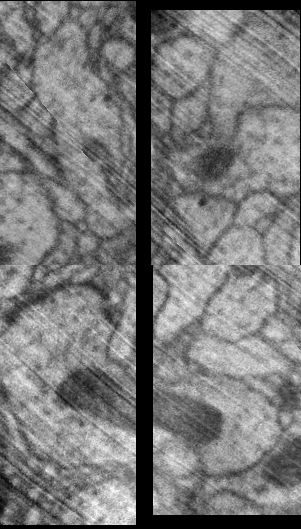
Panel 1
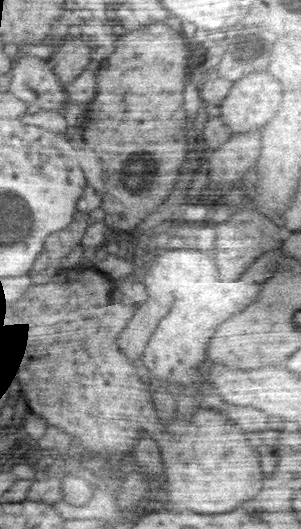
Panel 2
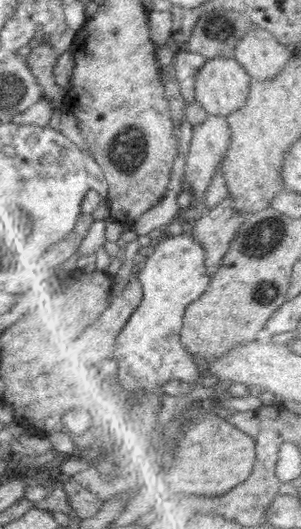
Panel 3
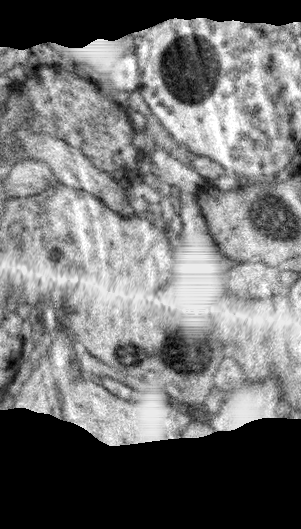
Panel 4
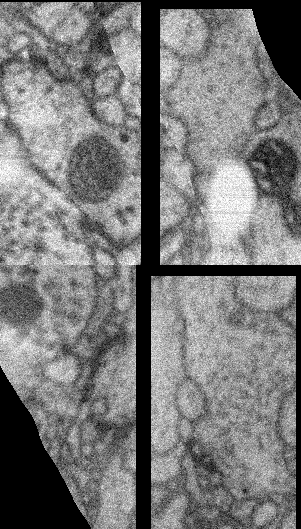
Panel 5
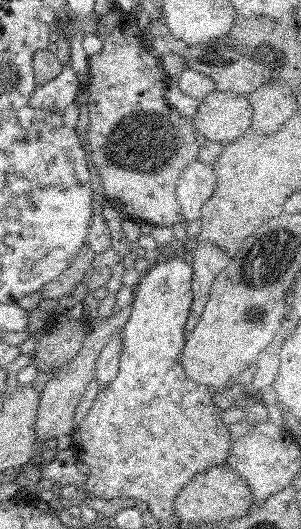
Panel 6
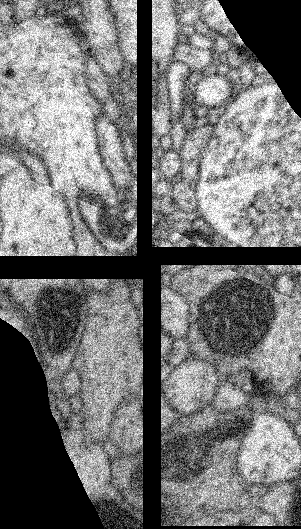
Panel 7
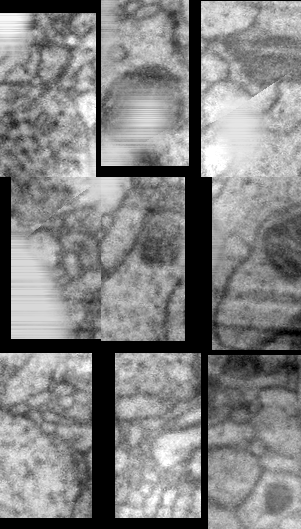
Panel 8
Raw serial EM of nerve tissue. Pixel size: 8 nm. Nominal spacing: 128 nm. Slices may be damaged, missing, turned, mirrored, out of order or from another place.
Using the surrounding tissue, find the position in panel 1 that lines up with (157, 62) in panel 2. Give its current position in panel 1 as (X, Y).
(74, 42)

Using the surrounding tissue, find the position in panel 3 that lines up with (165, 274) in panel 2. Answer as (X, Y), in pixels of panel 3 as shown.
(162, 259)

